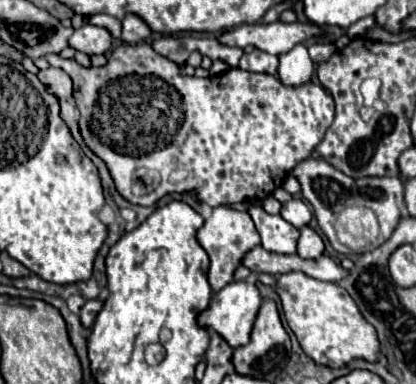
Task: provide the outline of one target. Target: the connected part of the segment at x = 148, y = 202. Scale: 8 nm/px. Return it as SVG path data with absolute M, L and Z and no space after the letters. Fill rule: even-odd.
M123 43L109 53L107 59L105 67L85 69L59 55L47 55L47 61L63 69L73 81L75 103L81 111L83 141L105 161L117 191L133 205L151 207L171 193L189 193L211 207L225 203L235 205L245 199L263 201L283 185L295 165L311 157L313 147L333 123L333 97L317 83L285 87L273 75L243 69L227 69L221 75L209 75L205 79L187 77L179 73L177 63L159 57L147 43L135 47ZM175 167L187 167L189 171L189 177L179 185L169 183L169 173Z

